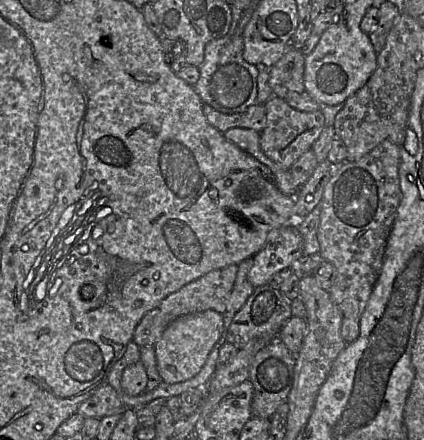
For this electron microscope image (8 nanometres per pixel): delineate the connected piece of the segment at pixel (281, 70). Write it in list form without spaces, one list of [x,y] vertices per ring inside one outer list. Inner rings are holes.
[[[289,48],[271,68],[269,85],[272,95],[282,99],[299,95],[305,91],[305,56],[295,48]]]

